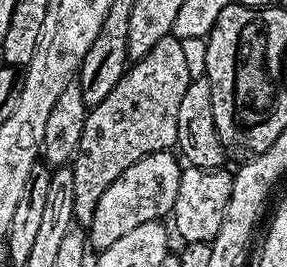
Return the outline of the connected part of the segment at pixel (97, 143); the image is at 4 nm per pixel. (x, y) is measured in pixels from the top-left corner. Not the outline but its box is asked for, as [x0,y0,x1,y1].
[72,36,191,224]

